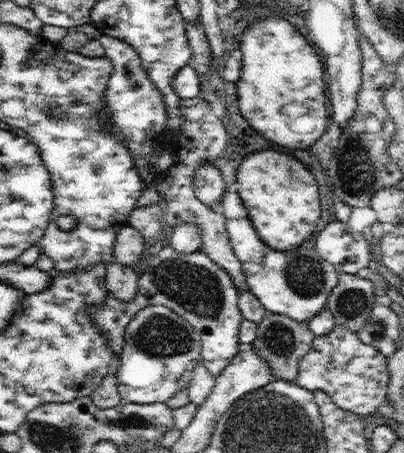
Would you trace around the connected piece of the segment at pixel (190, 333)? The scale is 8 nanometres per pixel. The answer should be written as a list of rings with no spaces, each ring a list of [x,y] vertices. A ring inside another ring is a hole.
[[[150,305],[139,310],[124,331],[124,346],[114,370],[117,387],[124,402],[136,404],[165,403],[182,388],[188,388],[194,367],[201,358],[201,337],[189,322],[167,306]]]

